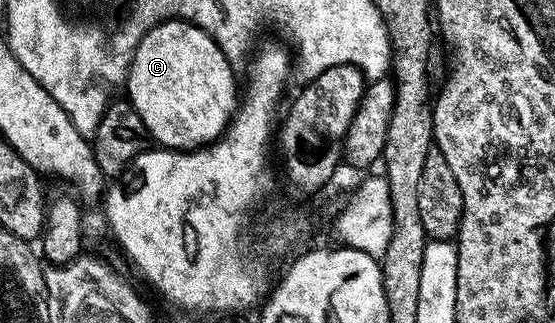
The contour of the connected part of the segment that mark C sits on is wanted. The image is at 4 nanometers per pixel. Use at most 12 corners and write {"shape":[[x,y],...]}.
{"shape":[[169,17],[128,64],[127,102],[161,148],[216,142],[233,60]]}

